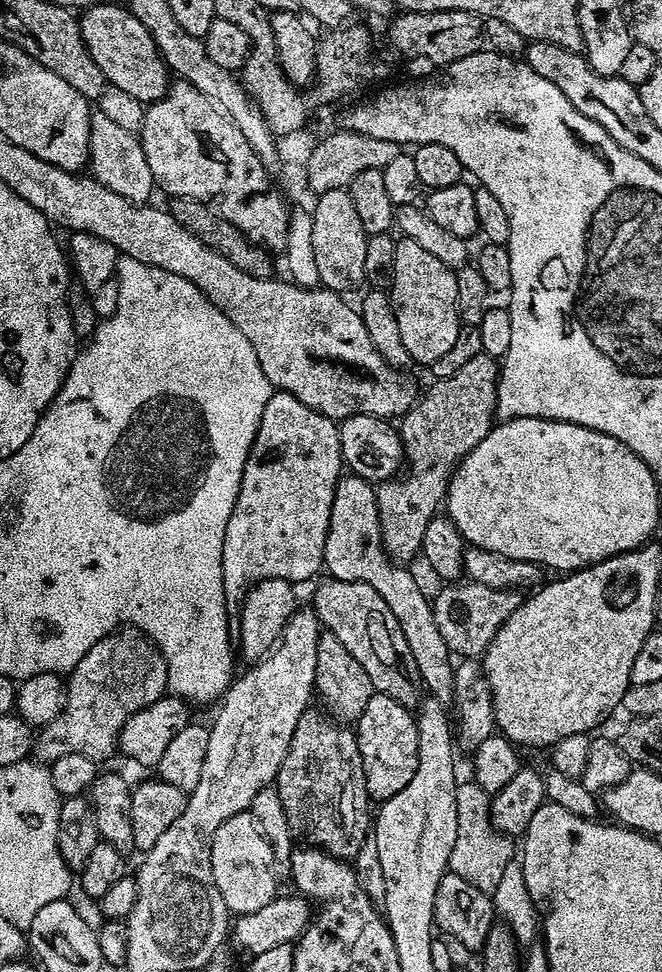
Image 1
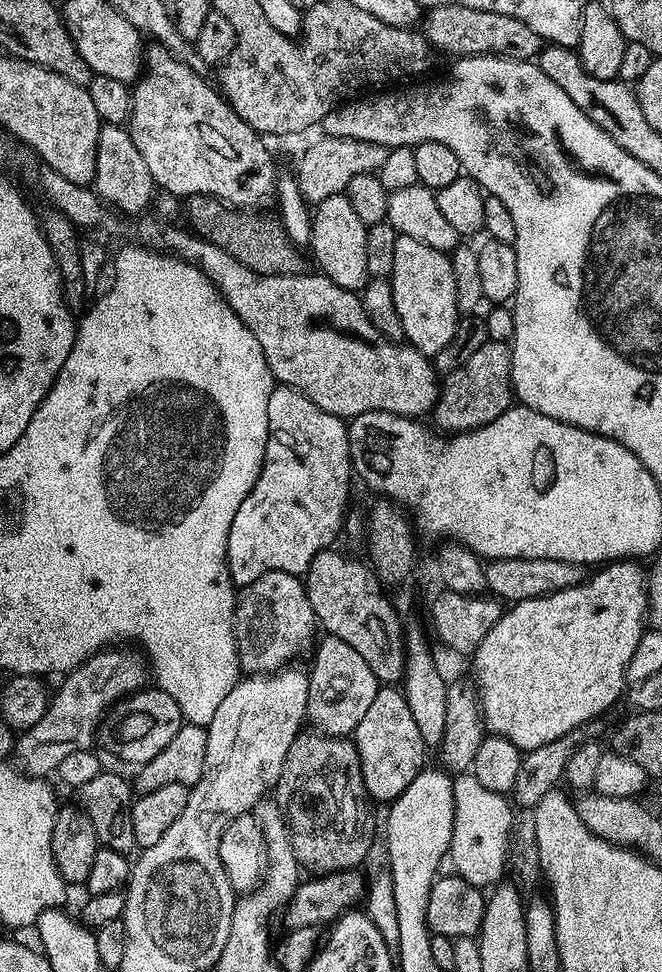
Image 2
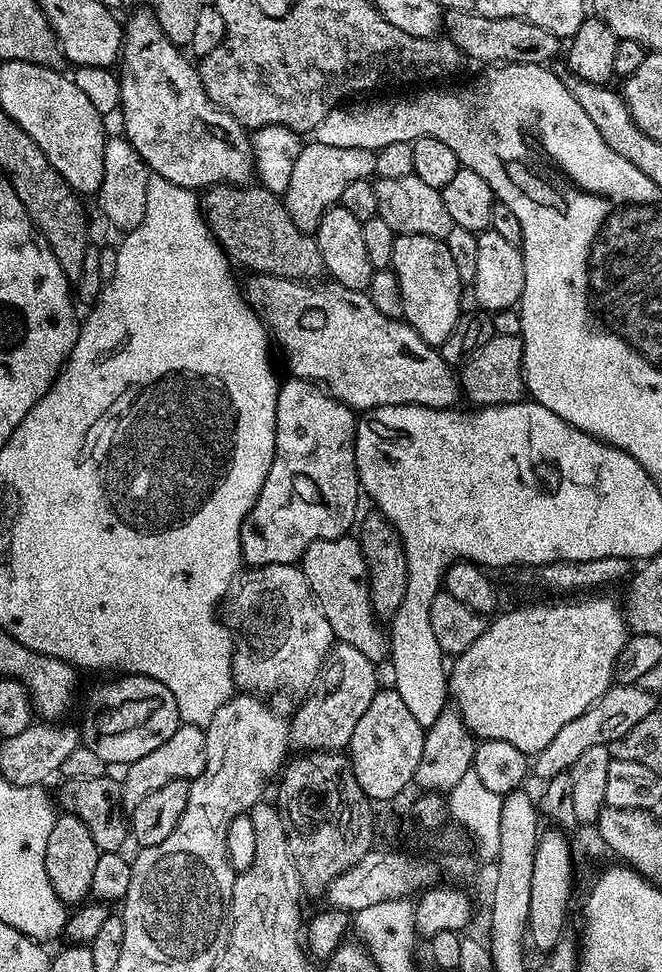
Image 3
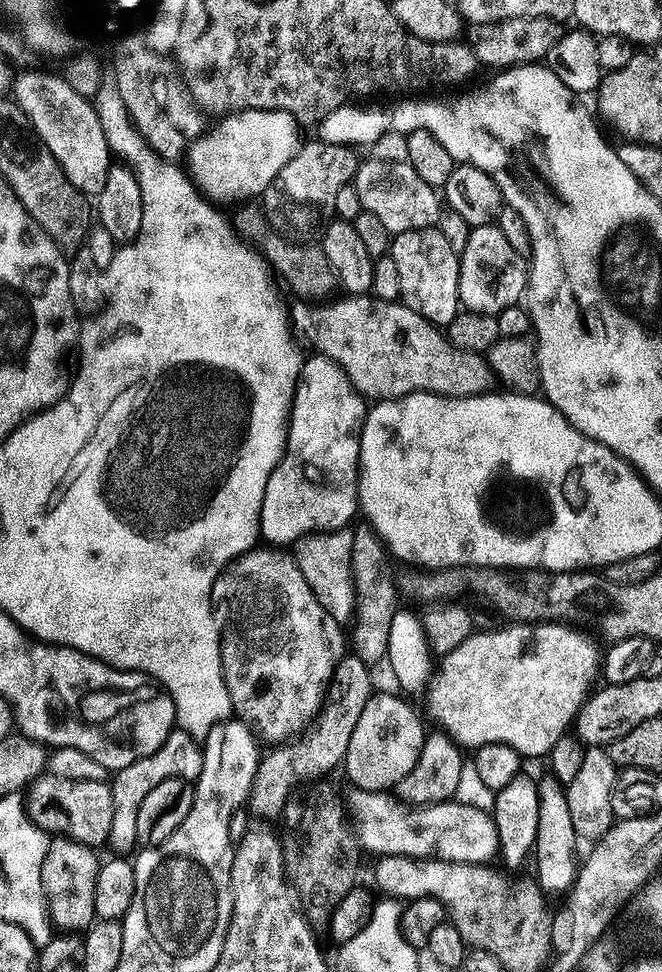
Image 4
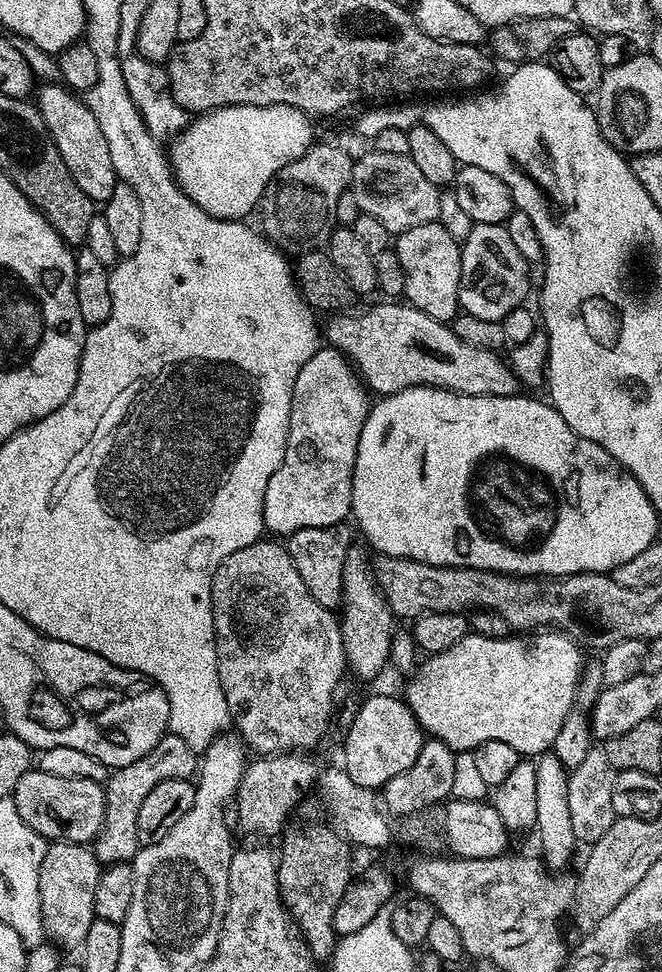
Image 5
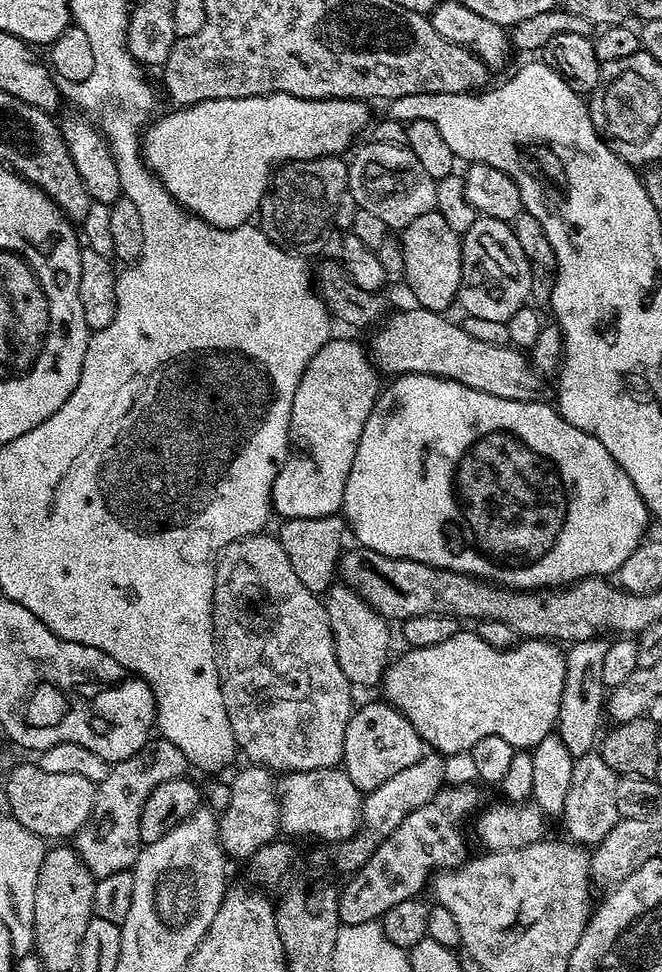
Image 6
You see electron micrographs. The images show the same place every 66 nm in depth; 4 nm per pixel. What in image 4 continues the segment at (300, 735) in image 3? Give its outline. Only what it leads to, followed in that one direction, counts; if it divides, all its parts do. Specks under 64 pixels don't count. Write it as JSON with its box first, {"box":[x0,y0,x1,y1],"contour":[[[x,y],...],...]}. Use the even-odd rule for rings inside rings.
{"box":[246,654,374,822],"contour":[[[346,654],[340,659],[336,665],[334,688],[344,693],[337,700],[329,699],[325,703],[314,721],[315,726],[309,727],[306,734],[273,747],[276,749],[261,759],[246,801],[247,811],[253,817],[261,816],[264,819],[261,821],[272,822],[268,820],[274,819],[275,816],[277,819],[283,813],[293,795],[292,787],[299,780],[324,776],[331,768],[339,769],[343,765],[344,755],[350,746],[350,734],[354,734],[354,726],[358,726],[358,718],[362,715],[362,710],[366,710],[366,702],[374,694],[372,676],[368,672],[371,672],[369,665],[363,664],[355,654]]]}

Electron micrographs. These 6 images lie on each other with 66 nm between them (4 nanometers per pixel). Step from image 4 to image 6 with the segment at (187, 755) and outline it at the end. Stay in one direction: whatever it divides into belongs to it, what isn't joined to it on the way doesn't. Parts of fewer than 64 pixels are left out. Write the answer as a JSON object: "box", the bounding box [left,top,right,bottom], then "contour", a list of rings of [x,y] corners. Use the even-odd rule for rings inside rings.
{"box":[74,738,190,878],"contour":[[[163,738],[149,739],[138,754],[109,767],[104,781],[96,785],[96,804],[92,807],[92,818],[74,837],[76,852],[93,876],[99,878],[131,869],[142,847],[140,819],[146,798],[150,798],[154,786],[181,779],[188,767],[190,761],[185,749],[179,743]]]}

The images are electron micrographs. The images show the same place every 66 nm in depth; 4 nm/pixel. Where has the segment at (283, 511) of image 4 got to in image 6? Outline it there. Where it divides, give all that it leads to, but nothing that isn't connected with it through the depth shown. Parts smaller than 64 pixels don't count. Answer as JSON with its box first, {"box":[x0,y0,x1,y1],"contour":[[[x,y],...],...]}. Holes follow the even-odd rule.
{"box":[271,339,382,520],"contour":[[[328,339],[322,350],[310,358],[302,374],[302,382],[298,382],[298,390],[294,390],[292,421],[288,427],[288,456],[278,470],[278,478],[272,487],[271,507],[275,515],[277,512],[284,520],[326,518],[337,515],[343,509],[346,478],[350,478],[354,454],[358,454],[358,442],[362,438],[362,430],[366,430],[366,418],[370,418],[370,410],[374,410],[382,391],[381,377],[372,363],[369,349],[365,345],[363,348],[356,340],[336,339]]]}

